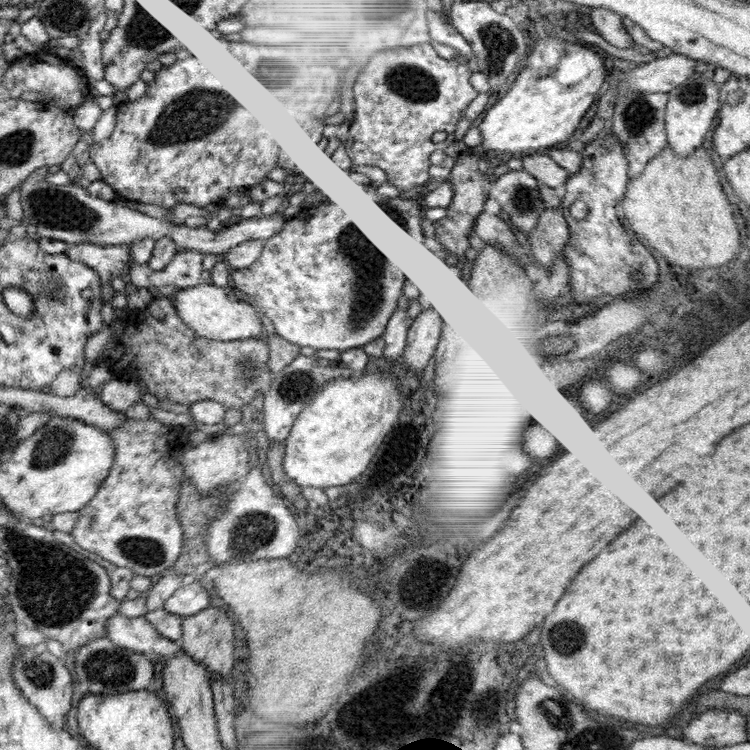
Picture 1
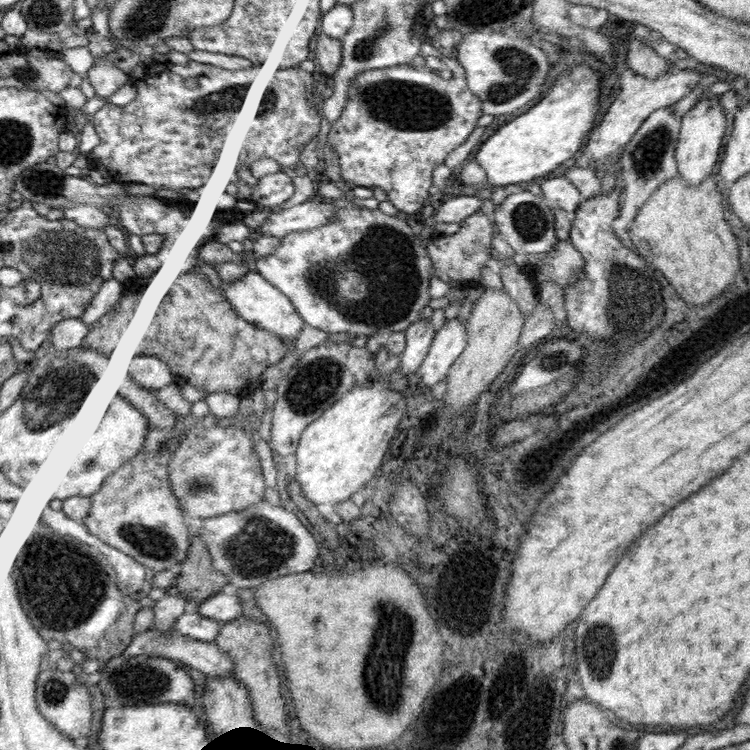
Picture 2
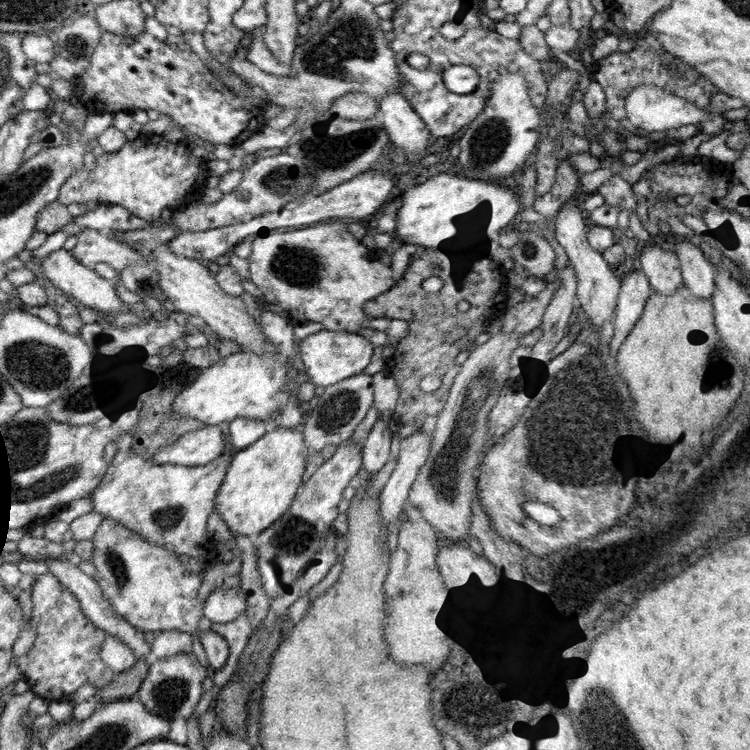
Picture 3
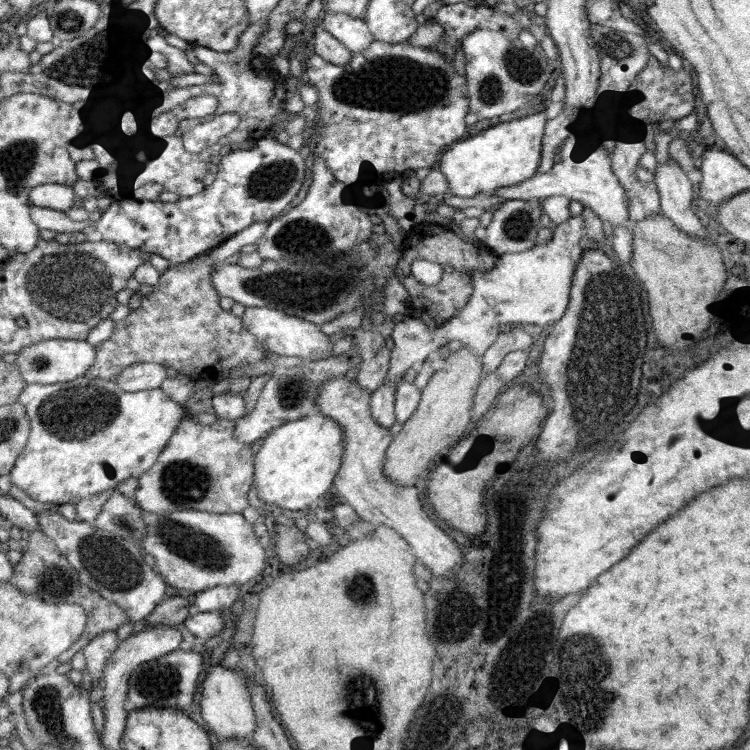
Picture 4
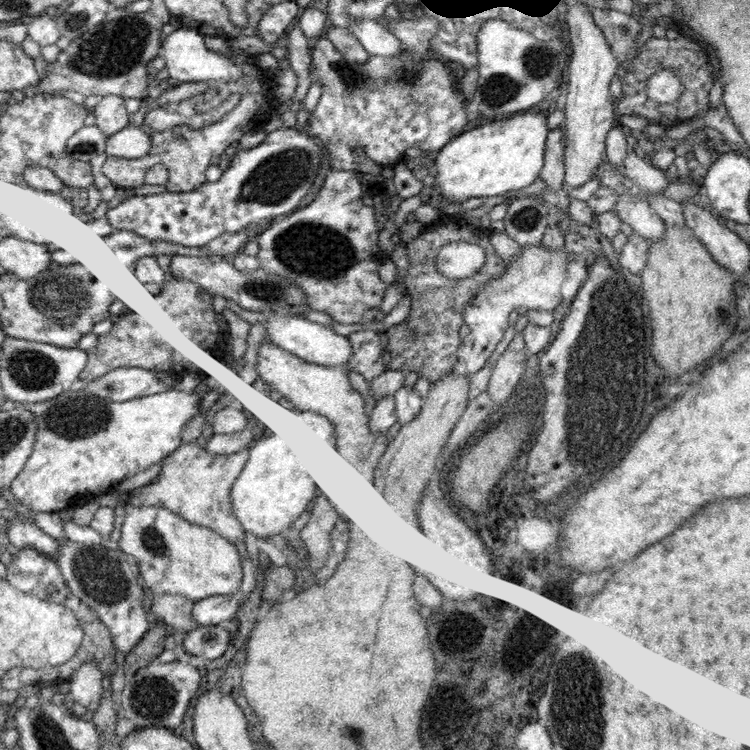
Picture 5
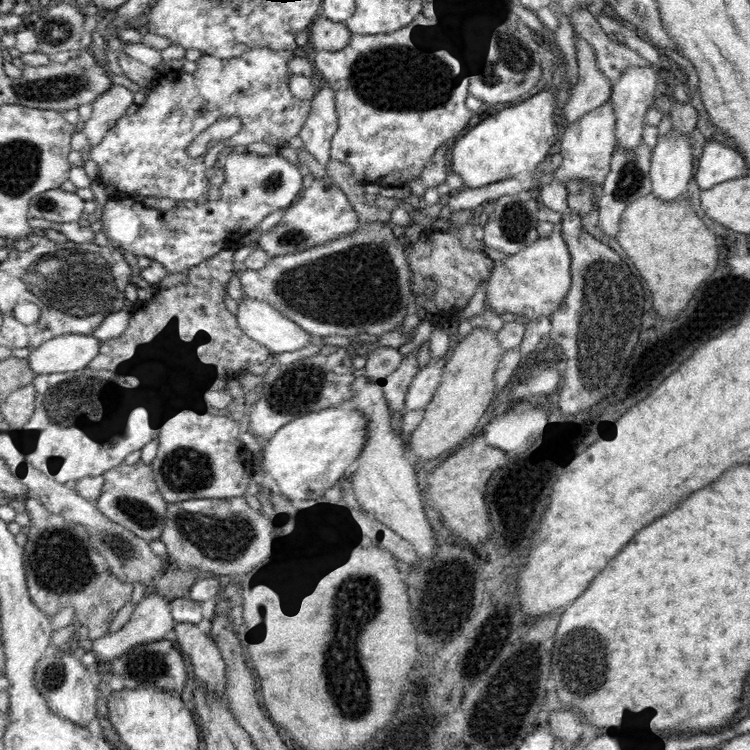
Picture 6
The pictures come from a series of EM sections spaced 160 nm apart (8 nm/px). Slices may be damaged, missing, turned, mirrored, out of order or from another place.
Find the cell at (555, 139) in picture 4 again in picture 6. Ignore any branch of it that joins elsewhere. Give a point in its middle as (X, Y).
(593, 89)

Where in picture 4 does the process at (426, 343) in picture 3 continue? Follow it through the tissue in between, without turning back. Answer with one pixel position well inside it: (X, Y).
(440, 303)

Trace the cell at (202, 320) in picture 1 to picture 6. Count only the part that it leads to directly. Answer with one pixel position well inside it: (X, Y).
(259, 321)

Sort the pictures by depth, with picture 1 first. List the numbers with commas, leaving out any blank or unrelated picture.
1, 2, 6, 4, 5, 3

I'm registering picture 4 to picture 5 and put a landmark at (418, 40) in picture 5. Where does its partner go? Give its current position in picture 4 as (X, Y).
(408, 55)

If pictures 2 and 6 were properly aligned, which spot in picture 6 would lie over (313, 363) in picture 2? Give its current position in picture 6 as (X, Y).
(300, 365)

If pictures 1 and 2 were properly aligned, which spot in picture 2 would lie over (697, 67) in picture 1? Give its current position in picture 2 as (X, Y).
(720, 69)

